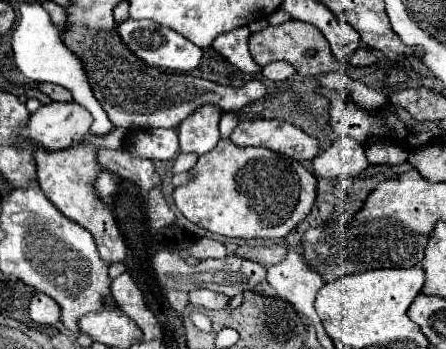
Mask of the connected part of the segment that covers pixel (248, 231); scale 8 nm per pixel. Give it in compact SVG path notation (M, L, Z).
M219 140L209 152L199 156L197 166L189 170L191 180L173 190L175 206L181 214L201 228L229 236L229 238L283 238L287 236L309 212L315 202L317 178L303 168L297 160L287 158L267 148L239 148L231 140Z

